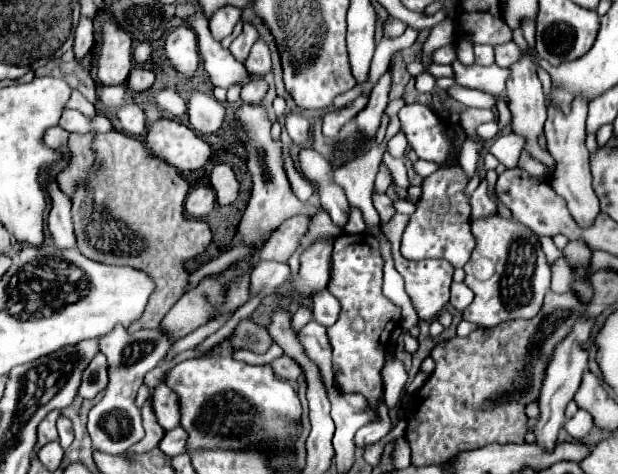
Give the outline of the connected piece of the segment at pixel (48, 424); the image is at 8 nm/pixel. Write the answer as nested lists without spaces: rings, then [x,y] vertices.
[[[60,410],[56,412],[50,412],[50,416],[46,416],[40,426],[38,426],[38,444],[36,444],[36,450],[42,446],[42,444],[48,444],[50,440],[58,440],[58,432],[56,432],[56,420],[60,418]]]

